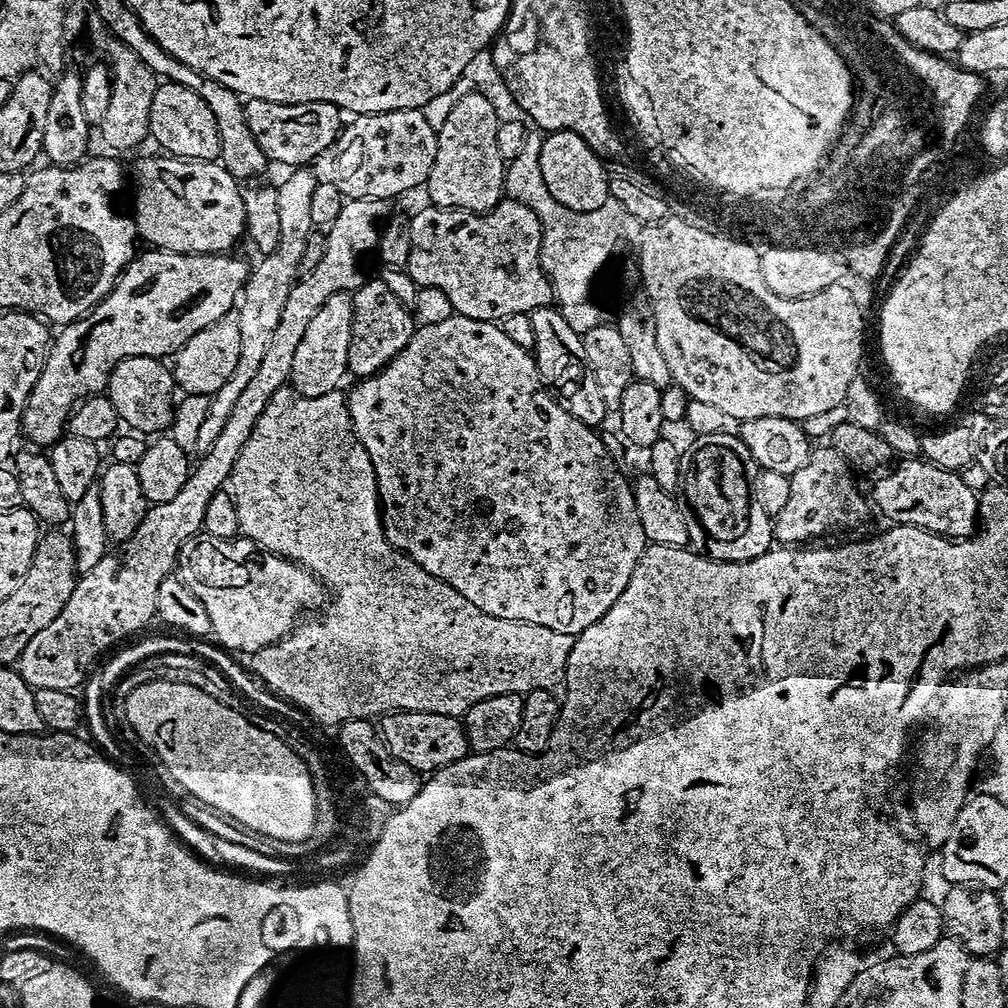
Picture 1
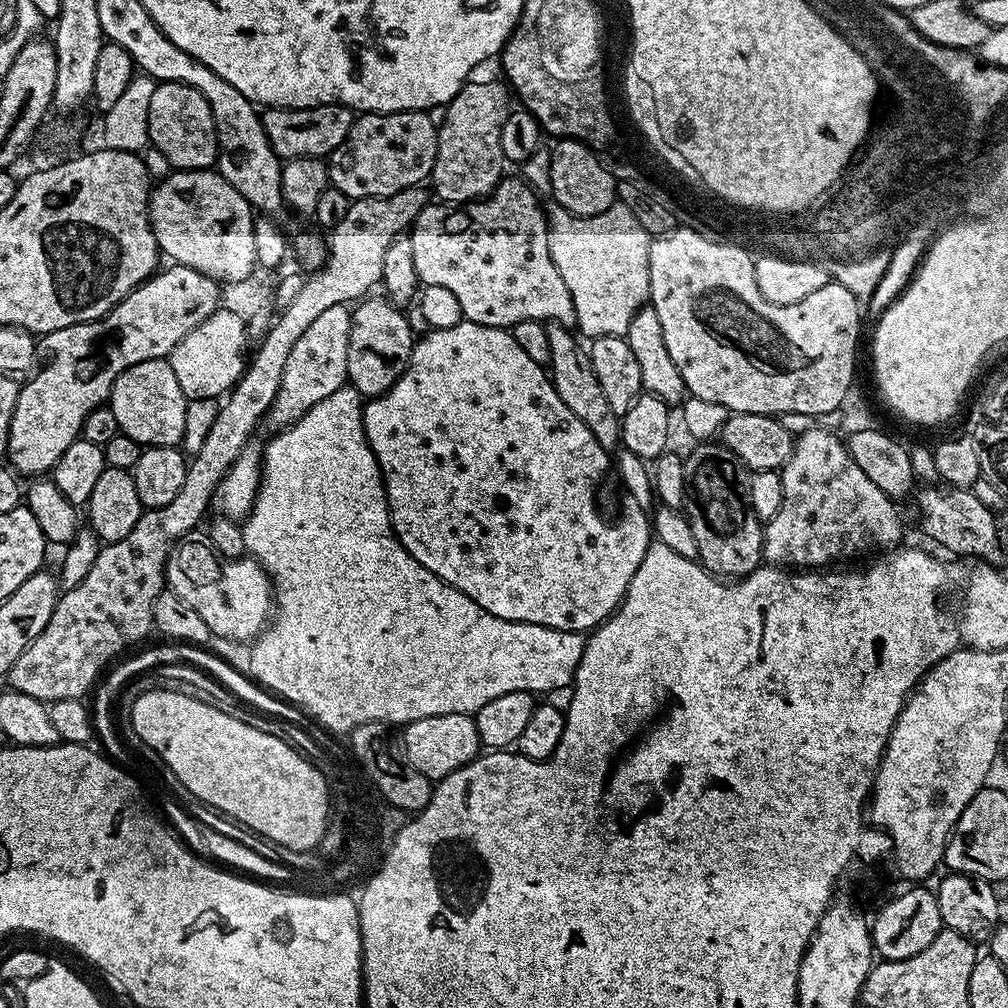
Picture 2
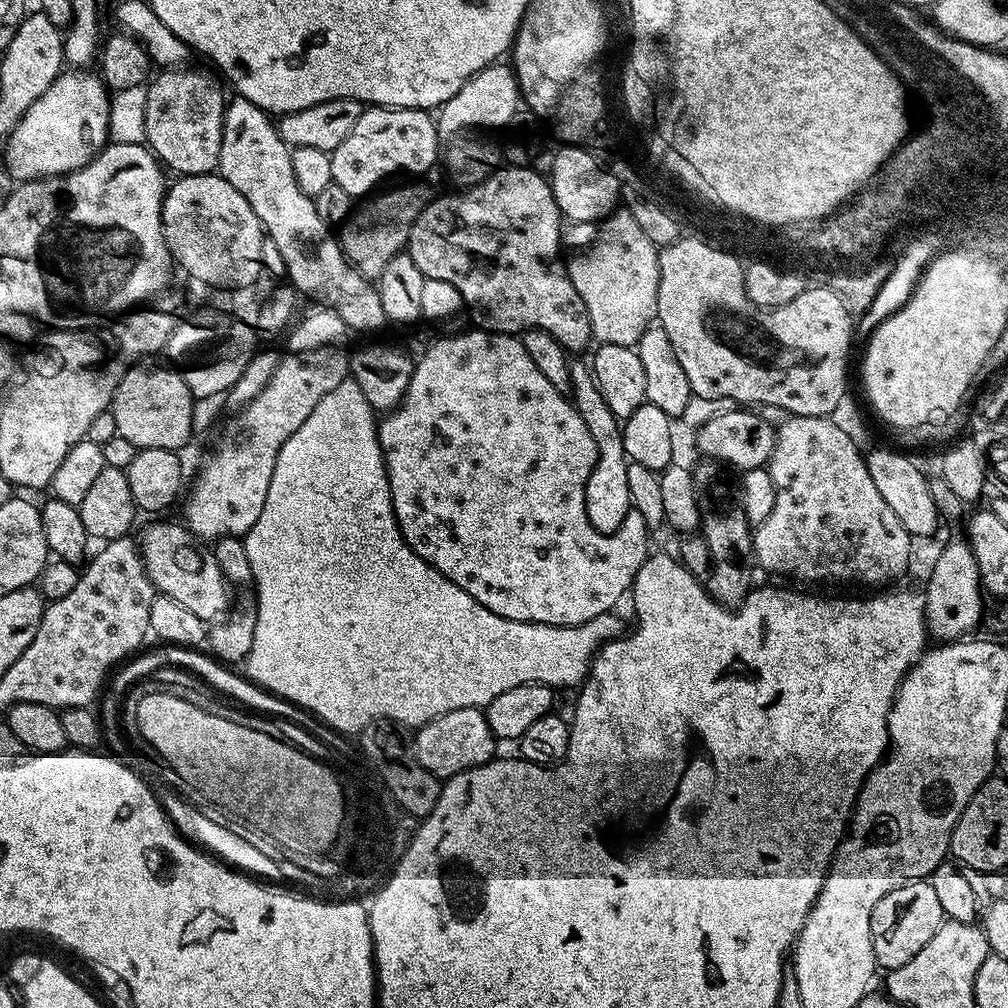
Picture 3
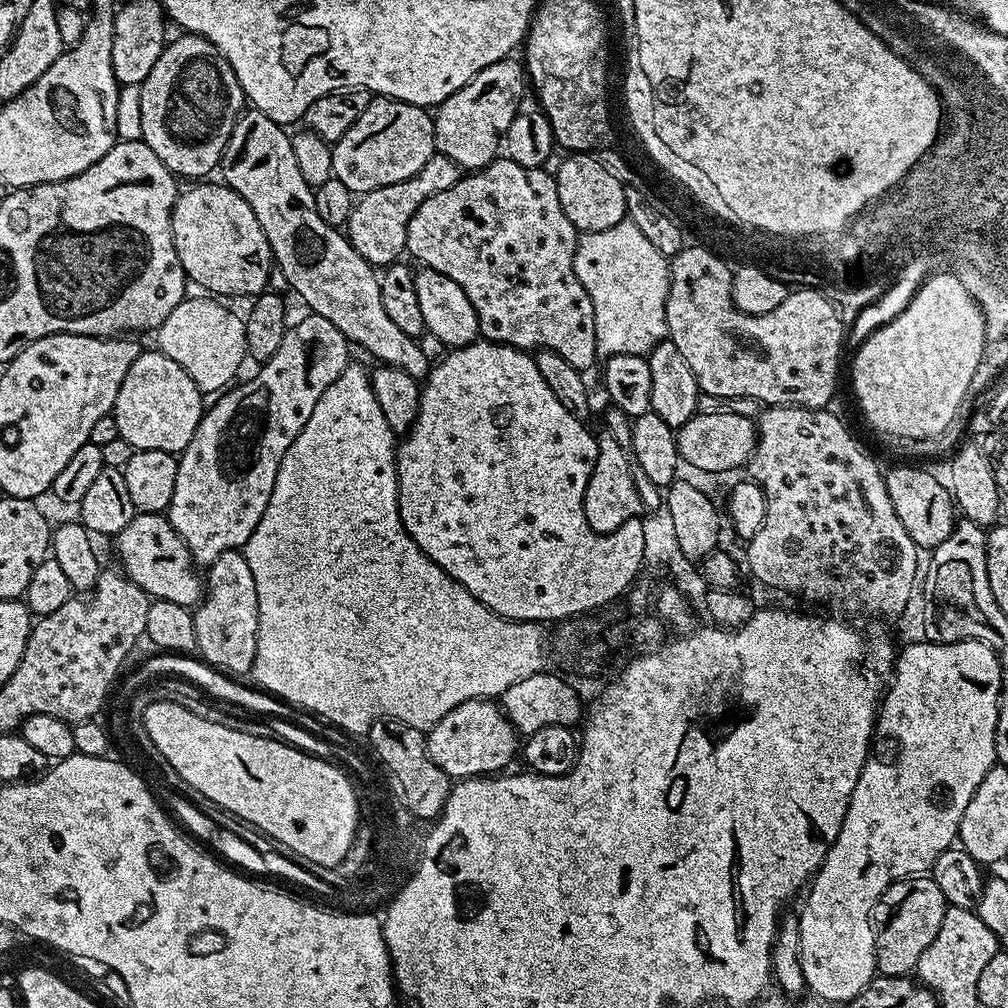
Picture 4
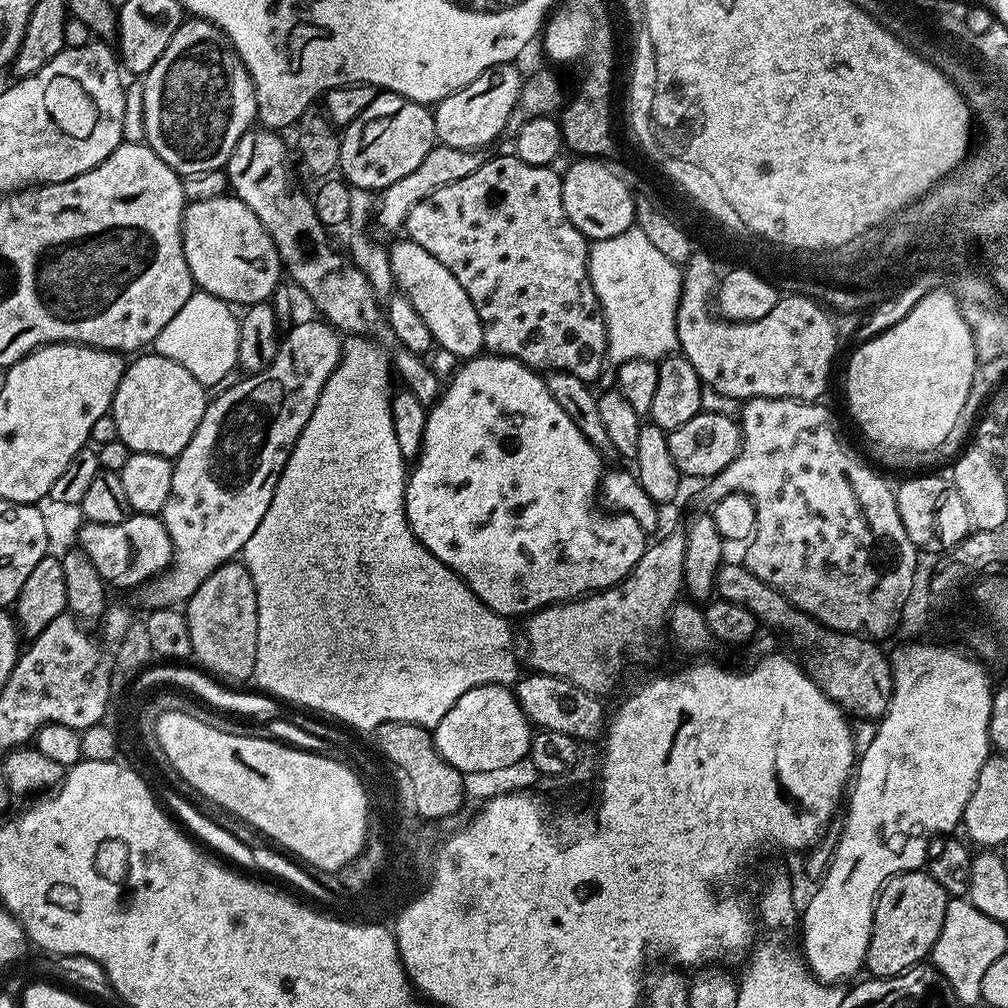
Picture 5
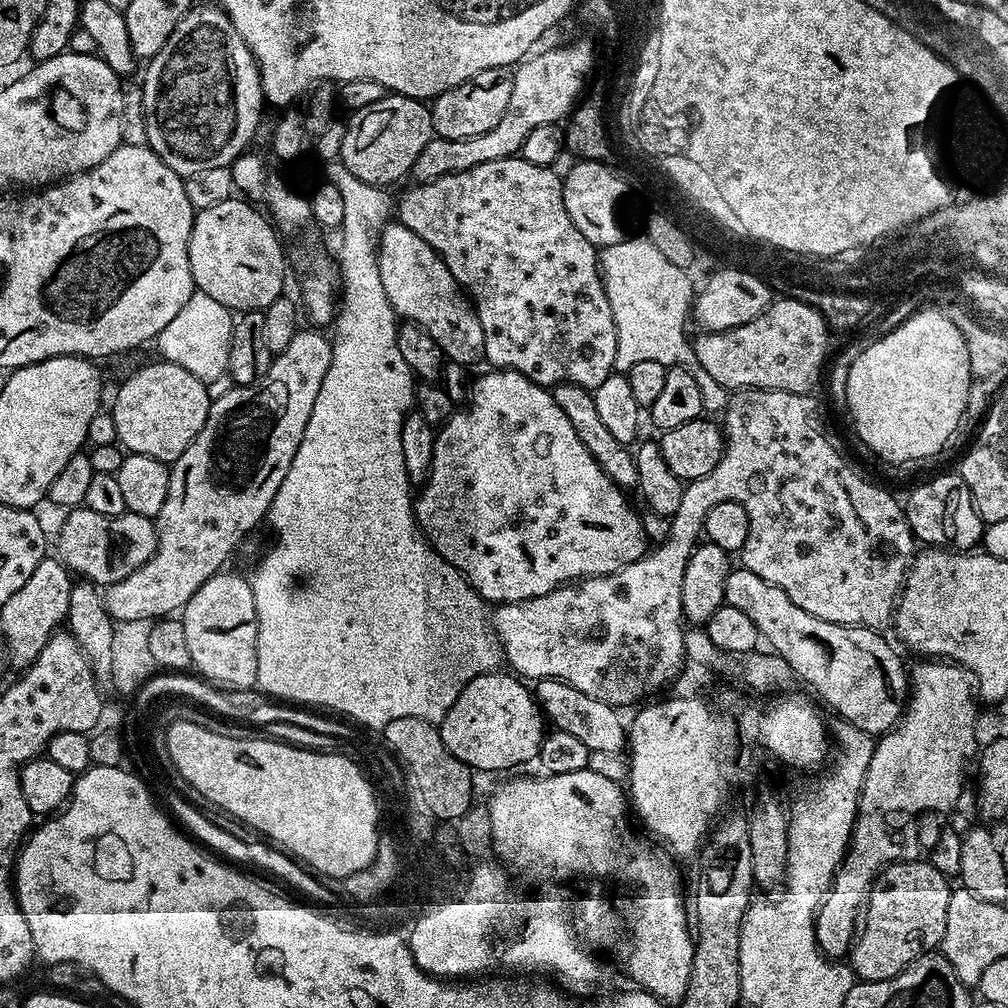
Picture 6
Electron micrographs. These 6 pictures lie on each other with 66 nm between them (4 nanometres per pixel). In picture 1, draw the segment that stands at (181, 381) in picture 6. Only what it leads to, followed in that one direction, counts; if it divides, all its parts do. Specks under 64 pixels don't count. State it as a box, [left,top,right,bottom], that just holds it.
[106,356,174,434]

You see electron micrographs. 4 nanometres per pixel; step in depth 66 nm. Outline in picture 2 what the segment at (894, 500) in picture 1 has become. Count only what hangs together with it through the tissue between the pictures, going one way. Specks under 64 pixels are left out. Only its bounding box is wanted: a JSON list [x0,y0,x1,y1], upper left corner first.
[915,486,1000,556]

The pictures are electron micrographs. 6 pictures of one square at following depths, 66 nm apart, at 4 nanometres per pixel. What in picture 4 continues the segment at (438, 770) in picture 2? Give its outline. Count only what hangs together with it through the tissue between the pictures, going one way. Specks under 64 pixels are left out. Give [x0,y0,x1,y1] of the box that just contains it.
[427,700,518,778]

